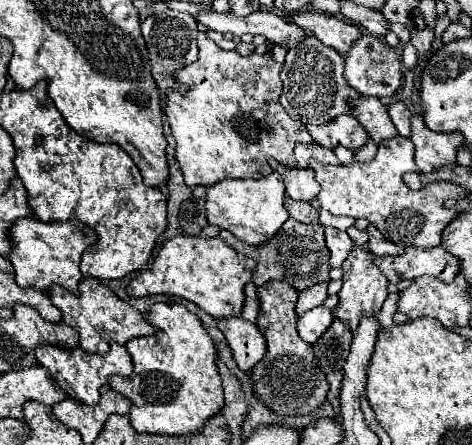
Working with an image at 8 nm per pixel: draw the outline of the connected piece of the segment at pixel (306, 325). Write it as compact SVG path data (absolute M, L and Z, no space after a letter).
M319 306L319 308L313 308L299 316L297 332L303 342L313 344L329 328L331 322L333 322L333 314L325 306Z

